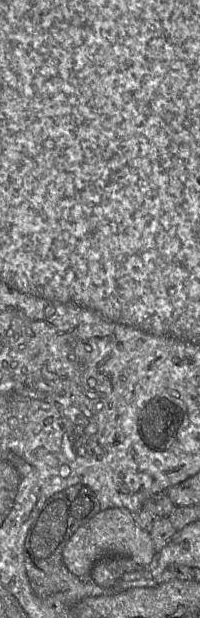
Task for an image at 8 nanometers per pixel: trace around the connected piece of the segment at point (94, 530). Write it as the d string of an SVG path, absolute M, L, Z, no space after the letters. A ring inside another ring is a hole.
M127 508L100 510L86 524L79 527L63 549L63 561L68 570L80 578L90 578L95 563L106 556L127 556L141 566L152 562L156 551L150 534L142 530L135 521L135 515Z

